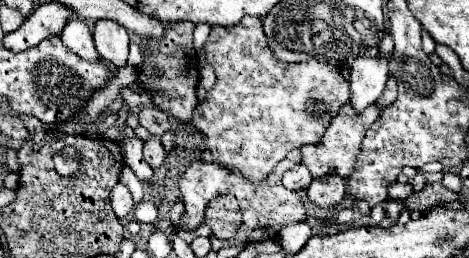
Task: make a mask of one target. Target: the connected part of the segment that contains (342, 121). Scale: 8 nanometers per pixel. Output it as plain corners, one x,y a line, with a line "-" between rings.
344,104
344,106
340,108
338,116
332,120
332,124
326,128
322,140
316,142
316,144
306,144
306,146
300,148
300,156
302,156
302,158
300,158
300,164
304,164
304,166
310,170
312,178
322,178
324,174
332,174
332,172
340,174
342,178
348,178
348,176
352,174
354,162
356,162
356,158
358,158
360,142
362,142
366,130
372,126
372,122
380,116
380,112
382,112
382,110
372,104
372,106
368,106
364,112
356,114
350,104

